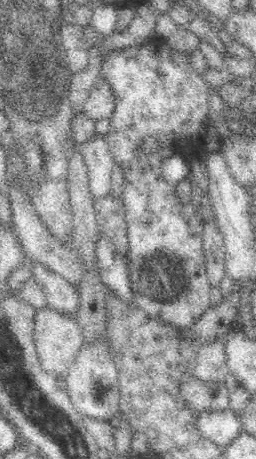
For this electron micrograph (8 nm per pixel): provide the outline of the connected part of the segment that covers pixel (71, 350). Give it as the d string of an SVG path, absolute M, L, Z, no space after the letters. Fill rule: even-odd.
M43 306L36 309L34 322L35 346L43 371L57 380L66 379L85 342L76 317Z

